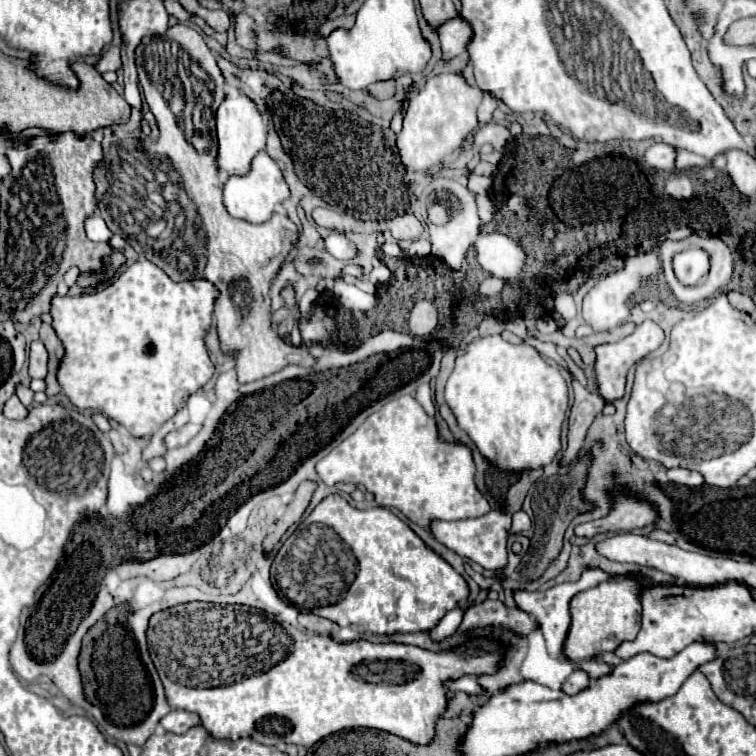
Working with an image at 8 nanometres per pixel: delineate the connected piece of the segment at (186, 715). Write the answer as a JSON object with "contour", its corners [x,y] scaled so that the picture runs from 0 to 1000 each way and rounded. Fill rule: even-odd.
{"contour":[[[230,939],[225,942],[220,950],[214,950],[214,963],[230,971],[243,971],[249,968],[254,960],[265,958],[265,947],[257,942],[246,942],[246,939]]]}

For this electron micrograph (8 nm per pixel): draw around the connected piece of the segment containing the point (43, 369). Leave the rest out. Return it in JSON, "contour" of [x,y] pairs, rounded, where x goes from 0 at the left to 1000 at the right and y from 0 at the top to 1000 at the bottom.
{"contour":[[[53,450],[40,458],[40,497],[58,500],[63,492],[63,466]]]}

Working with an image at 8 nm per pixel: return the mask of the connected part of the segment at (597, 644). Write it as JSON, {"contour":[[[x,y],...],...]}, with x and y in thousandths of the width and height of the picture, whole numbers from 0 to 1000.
{"contour":[[[817,767],[817,770],[794,770],[786,778],[778,778],[762,786],[754,796],[757,807],[757,833],[751,836],[751,849],[746,862],[757,873],[788,870],[799,862],[812,862],[823,849],[839,847],[847,833],[847,788],[852,775],[841,767]]]}

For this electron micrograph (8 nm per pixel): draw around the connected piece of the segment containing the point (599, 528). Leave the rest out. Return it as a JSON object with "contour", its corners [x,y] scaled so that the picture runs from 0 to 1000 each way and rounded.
{"contour":[[[817,656],[810,683],[796,685],[796,688],[772,690],[759,698],[759,706],[770,712],[772,709],[783,712],[794,704],[815,704],[815,701],[833,704],[839,696],[857,696],[857,693],[865,693],[868,688],[870,688],[868,675],[860,664],[841,664],[836,659]]]}

